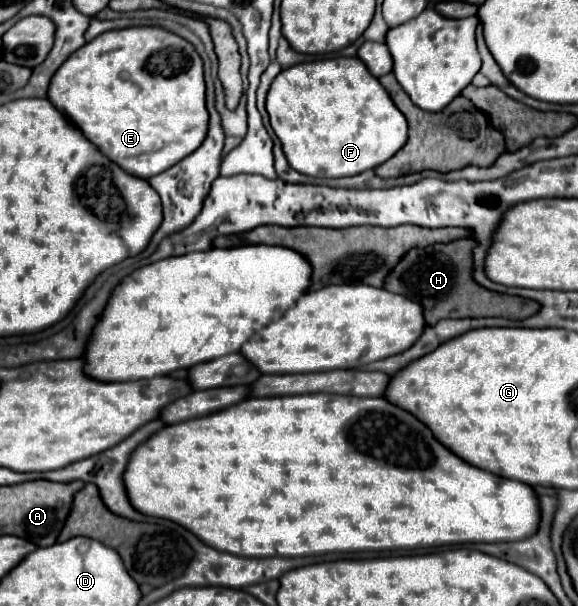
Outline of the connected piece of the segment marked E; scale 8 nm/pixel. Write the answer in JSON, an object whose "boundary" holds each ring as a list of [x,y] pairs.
{"boundary":[[[135,26],[113,30],[87,42],[65,60],[49,84],[47,98],[111,162],[133,176],[151,178],[189,156],[201,146],[207,134],[209,112],[205,108],[205,80],[201,78],[201,66],[203,62],[195,48],[181,36],[163,28]]]}

